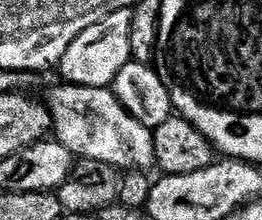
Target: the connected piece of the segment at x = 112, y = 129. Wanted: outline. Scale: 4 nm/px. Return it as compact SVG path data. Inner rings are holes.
M57 83L51 89L47 98L53 120L51 133L56 141L73 152L74 158L102 161L118 171L149 171L156 166L153 130L122 107L112 88Z

